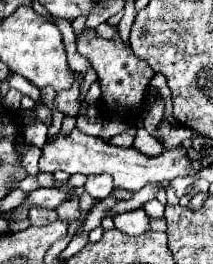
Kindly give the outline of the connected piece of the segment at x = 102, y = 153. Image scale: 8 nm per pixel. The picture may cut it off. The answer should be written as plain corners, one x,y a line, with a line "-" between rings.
78,128
72,130
70,136
58,134
54,140
46,142
42,148
42,158
40,158
40,170
42,172
56,172
64,170
68,174
100,174
106,172
114,178
114,186
138,192
146,184
152,182
162,182
162,180
174,180
176,176
192,176
194,170
188,166
192,162
188,158
188,152
184,148
174,148
174,150
164,150
158,156
144,156
136,148
120,148
112,146
100,138
82,134

